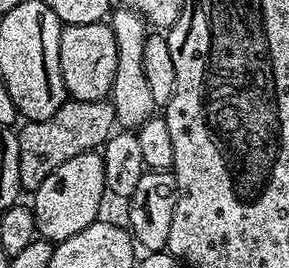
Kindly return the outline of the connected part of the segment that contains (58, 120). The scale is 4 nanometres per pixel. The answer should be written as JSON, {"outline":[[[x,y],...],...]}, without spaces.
{"outline":[[[65,99],[64,104],[50,118],[29,120],[18,128],[18,178],[20,187],[31,194],[42,186],[43,180],[52,171],[58,170],[62,162],[75,158],[83,152],[94,152],[103,149],[109,136],[117,127],[114,106],[107,99],[74,100]]]}

